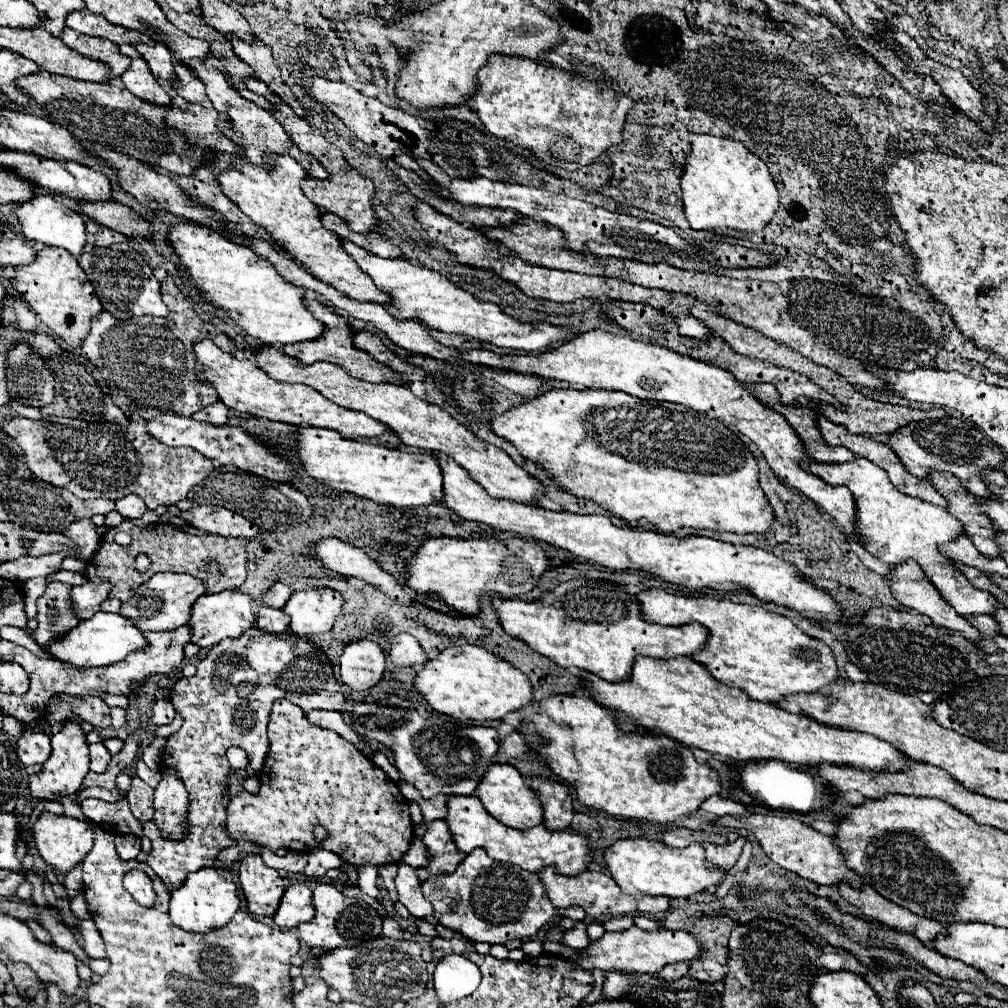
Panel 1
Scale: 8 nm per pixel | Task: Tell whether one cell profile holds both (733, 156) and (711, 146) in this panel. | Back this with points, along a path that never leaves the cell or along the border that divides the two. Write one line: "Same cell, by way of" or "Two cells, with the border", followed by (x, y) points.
Same cell, by way of (722, 154)

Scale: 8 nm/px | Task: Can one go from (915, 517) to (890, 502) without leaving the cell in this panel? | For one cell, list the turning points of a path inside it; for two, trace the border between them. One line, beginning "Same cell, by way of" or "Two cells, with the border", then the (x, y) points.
Same cell, by way of (904, 509)

